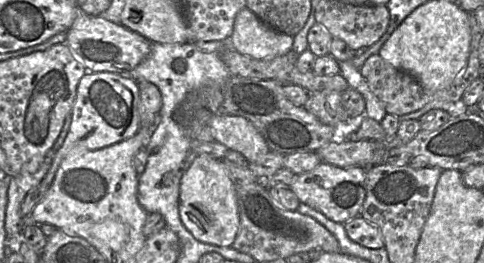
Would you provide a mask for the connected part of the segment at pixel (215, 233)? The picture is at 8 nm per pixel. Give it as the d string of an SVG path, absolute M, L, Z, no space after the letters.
M198 155L180 181L180 219L193 237L203 243L232 246L239 230L237 187L222 160Z

